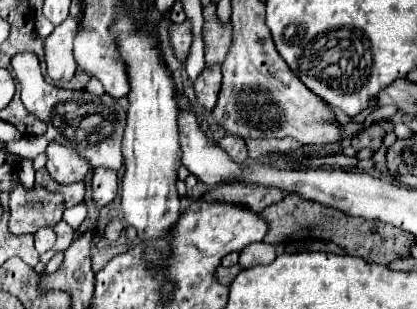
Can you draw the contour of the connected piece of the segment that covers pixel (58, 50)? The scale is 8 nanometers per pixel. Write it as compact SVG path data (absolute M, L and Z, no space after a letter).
M69 17L61 25L55 27L55 31L45 39L45 63L47 63L47 75L53 81L65 83L71 79L77 71L75 59L73 59L73 37L79 23Z

